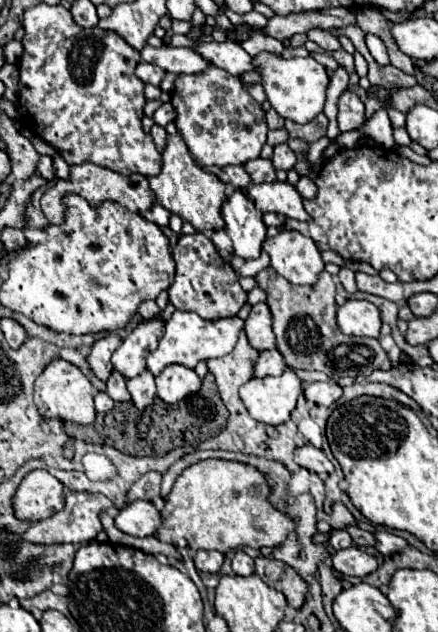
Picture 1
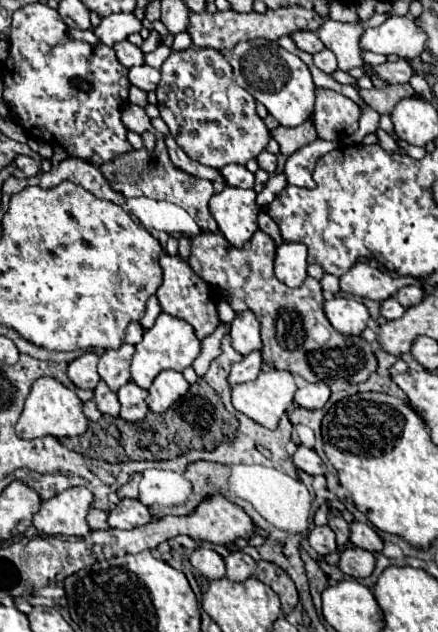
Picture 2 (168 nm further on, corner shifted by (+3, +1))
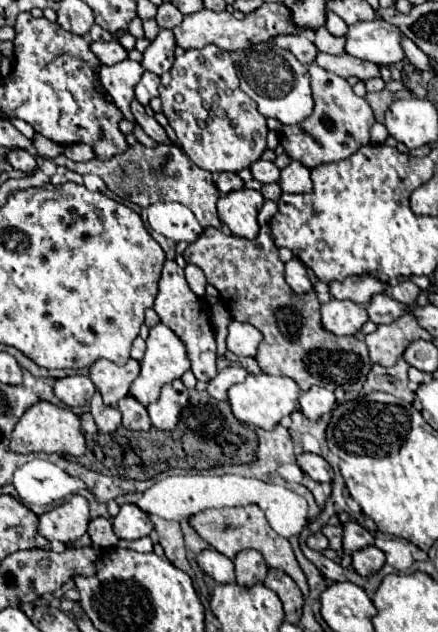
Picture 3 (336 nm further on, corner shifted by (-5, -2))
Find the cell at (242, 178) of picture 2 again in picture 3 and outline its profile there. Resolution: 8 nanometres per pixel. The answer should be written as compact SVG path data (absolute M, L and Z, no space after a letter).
M221 172L215 184L217 184L217 190L219 190L221 194L229 194L229 192L233 192L233 190L243 188L243 180L241 180L237 174L233 174L233 172Z

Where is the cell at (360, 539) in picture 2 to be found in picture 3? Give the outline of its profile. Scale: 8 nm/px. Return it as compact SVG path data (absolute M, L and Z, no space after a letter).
M343 522L343 550L357 552L373 544L373 536L357 522Z

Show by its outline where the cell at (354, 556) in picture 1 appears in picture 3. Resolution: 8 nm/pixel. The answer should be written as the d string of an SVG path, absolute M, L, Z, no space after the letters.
M367 546L363 550L353 552L353 568L361 576L371 576L381 570L385 564L385 554L377 546Z

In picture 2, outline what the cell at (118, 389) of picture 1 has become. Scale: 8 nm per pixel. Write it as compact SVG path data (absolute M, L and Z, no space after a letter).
M101 381L97 387L95 387L95 401L97 401L97 407L101 413L105 415L113 415L117 417L119 415L119 399L117 399L117 393L109 389L109 385L105 381Z

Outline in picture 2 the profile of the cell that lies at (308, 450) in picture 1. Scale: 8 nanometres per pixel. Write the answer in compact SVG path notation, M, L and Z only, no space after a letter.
M303 445L297 447L297 451L295 451L295 455L293 455L293 463L295 463L301 471L305 471L305 473L309 473L309 475L321 475L321 473L325 473L325 463L323 463L321 457L315 453L315 449L309 449L309 447L303 447Z

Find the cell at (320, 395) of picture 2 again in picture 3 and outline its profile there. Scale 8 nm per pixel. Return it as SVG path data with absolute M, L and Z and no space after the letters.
M311 386L309 390L299 394L299 410L309 420L319 420L323 414L331 412L333 406L335 406L333 392L321 386Z

